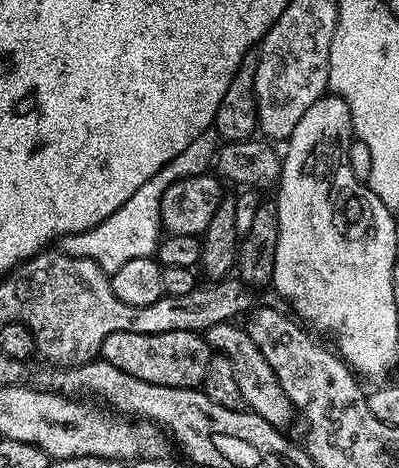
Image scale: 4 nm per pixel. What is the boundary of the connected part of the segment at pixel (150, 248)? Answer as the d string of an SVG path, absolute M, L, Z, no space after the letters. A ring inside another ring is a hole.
M213 126L204 130L204 134L192 138L188 150L176 154L176 158L172 158L159 172L152 174L152 178L148 178L148 182L144 182L144 186L140 186L140 190L136 190L136 194L132 194L132 198L128 198L128 202L124 202L120 210L116 210L116 214L108 214L108 218L104 218L104 222L100 222L95 228L61 237L61 251L76 258L95 260L107 274L120 270L120 266L124 266L124 262L132 262L132 258L154 256L164 232L160 218L160 202L164 198L164 190L168 190L172 182L183 180L186 176L203 175L209 169L206 167L215 163L219 147L220 137Z

